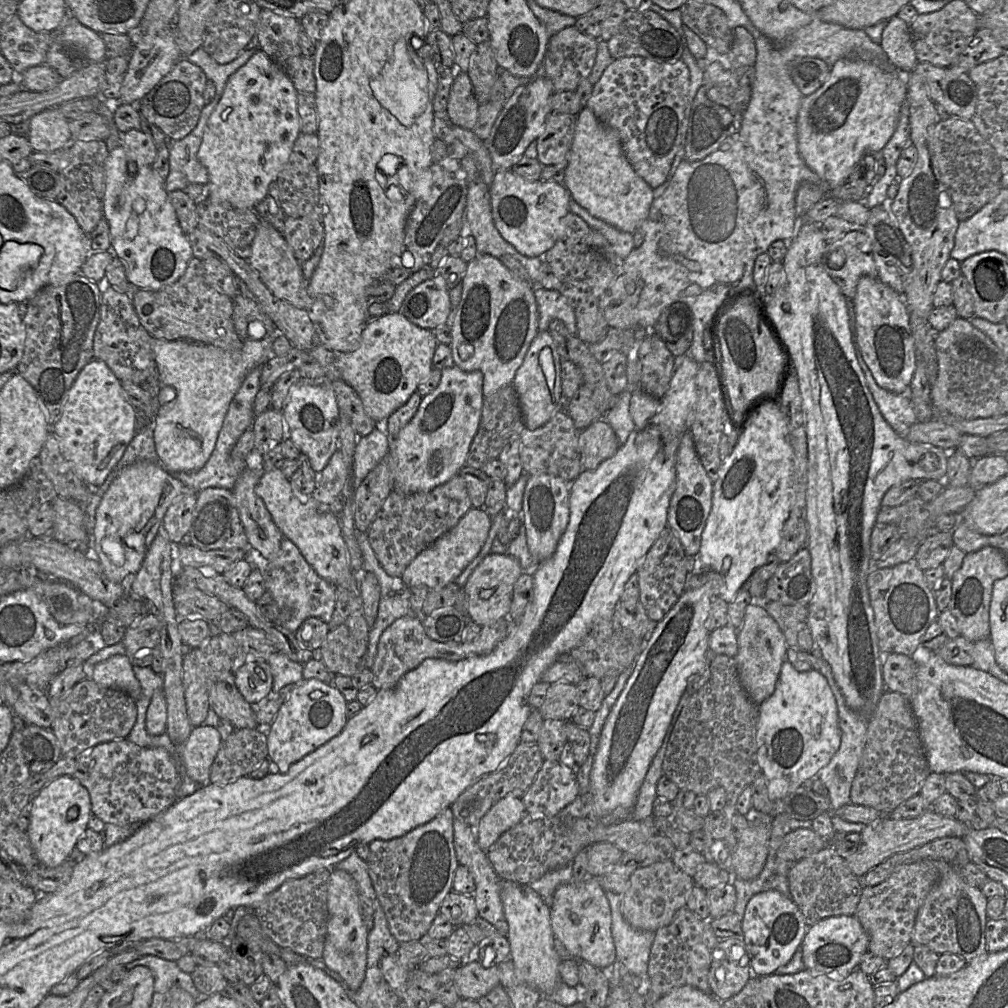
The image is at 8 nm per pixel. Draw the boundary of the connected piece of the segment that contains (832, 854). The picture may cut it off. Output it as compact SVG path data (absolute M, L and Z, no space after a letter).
M827 846L795 862L789 871L788 880L791 899L800 909L807 926L827 917L855 915L864 888L862 879L849 869L846 860L833 846Z

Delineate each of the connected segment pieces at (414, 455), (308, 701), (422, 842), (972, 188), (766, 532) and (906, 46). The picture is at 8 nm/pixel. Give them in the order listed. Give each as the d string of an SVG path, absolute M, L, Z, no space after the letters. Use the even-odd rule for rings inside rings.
M454 365L441 370L441 379L436 389L422 397L413 418L396 437L390 439L389 454L396 460L395 491L405 494L426 492L458 475L466 465L470 445L479 427L484 400L482 387L483 374L479 370L466 372Z
M317 679L302 680L291 691L266 728L269 761L273 761L280 773L286 773L291 764L302 759L321 745L338 735L347 723L347 701L333 684Z
M450 807L441 810L431 821L417 826L401 837L373 840L366 860L368 874L385 912L391 934L399 943L419 941L431 927L441 904L453 889L455 872L460 865L453 841L453 814Z
M948 117L929 126L928 150L935 175L950 197L959 222L973 216L1002 189L1001 159L972 121Z
M766 403L752 415L744 431L739 433L738 441L732 452L722 460L718 471L718 477L713 482L712 508L702 533L700 551L694 557L699 558L701 570L713 570L723 577L723 585L721 587L719 597L721 597L728 604L734 600L738 591L745 587L753 572L765 563L768 555L772 553L780 543L783 525L789 518L791 510L791 474L793 457L794 452L789 441L788 417L783 411L783 408L779 408L773 403Z
M896 16L887 20L880 46L890 65L899 70L904 78L918 63L909 25Z

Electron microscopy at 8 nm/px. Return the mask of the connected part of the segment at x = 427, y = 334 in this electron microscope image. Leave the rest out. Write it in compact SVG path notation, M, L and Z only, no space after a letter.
M400 312L386 313L365 325L355 350L336 354L336 367L341 379L358 394L366 413L382 424L430 376L437 344L431 330L418 327Z

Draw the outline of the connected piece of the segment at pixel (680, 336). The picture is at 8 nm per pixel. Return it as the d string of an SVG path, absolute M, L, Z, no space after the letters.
M684 302L666 307L651 329L665 343L675 357L684 357L691 347L694 335L694 317Z

